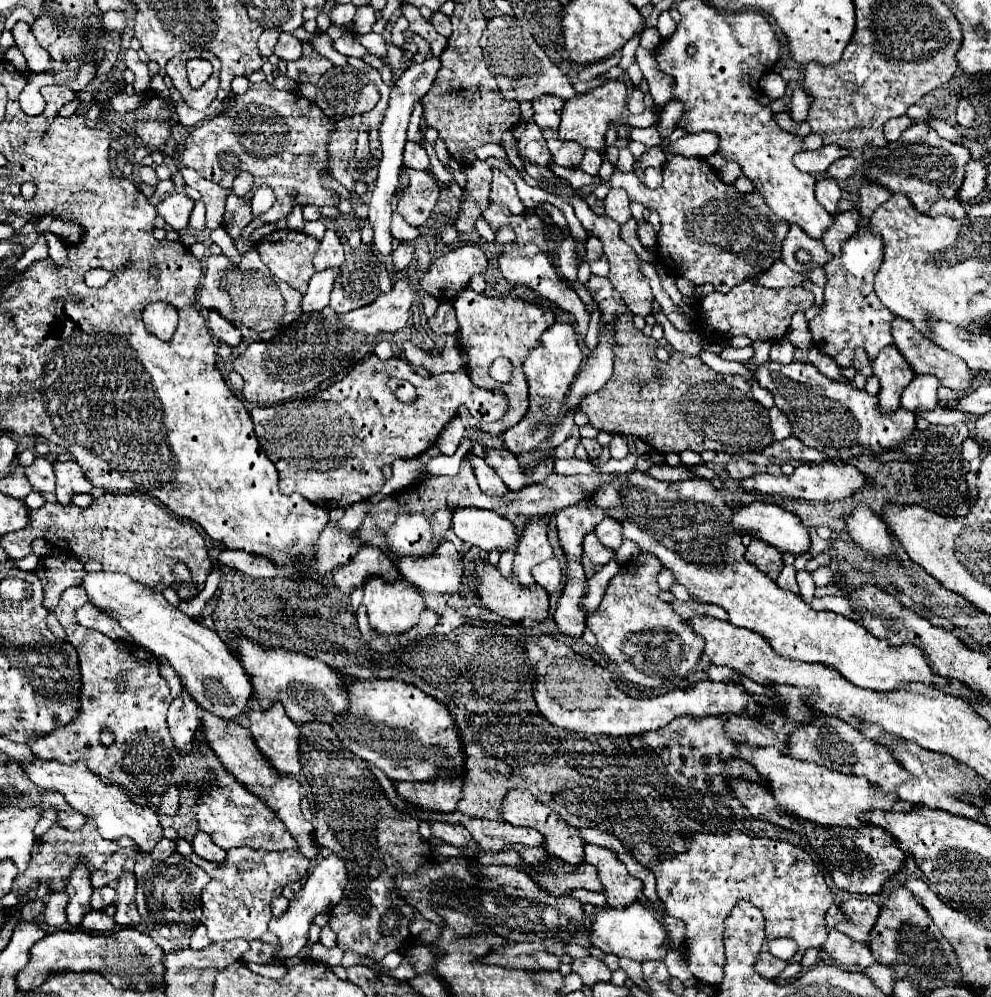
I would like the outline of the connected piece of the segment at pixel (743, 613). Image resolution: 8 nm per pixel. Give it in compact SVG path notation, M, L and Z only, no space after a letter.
M631 469L629 473L615 475L611 483L603 483L589 501L583 499L583 505L593 505L605 509L607 517L613 517L623 527L623 539L633 541L639 551L655 555L665 569L673 571L675 581L681 583L691 599L719 605L727 611L727 621L751 629L765 637L775 653L789 659L803 659L809 663L821 663L835 671L839 671L847 681L857 687L873 689L873 691L895 691L909 683L925 683L933 685L933 671L925 659L925 655L913 643L905 643L899 647L889 645L885 639L875 639L863 625L829 611L811 609L799 595L791 591L783 591L777 587L773 579L763 575L757 567L751 567L743 559L745 547L741 543L741 535L731 527L731 507L723 501L719 491L707 479L687 479L687 481L659 481L653 475Z

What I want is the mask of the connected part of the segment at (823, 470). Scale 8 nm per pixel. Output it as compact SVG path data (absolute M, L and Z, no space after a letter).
M821 463L821 465L799 465L795 467L793 475L779 475L773 477L769 473L753 475L741 481L741 489L745 493L759 493L767 497L793 497L793 499L807 499L807 501L839 501L845 497L851 497L853 493L863 487L863 475L859 475L859 469L853 465L835 465L835 463Z

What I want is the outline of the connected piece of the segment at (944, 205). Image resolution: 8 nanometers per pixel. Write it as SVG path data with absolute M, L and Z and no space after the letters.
M937 199L931 209L929 215L947 215L953 219L961 219L965 215L965 209L961 207L959 201L951 201L951 199Z

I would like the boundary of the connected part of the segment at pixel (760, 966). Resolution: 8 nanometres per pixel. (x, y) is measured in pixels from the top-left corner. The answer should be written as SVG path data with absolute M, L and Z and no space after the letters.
M763 949L761 953L759 953L759 961L757 961L757 965L755 965L755 971L761 975L761 977L765 977L765 979L773 979L773 977L777 977L787 965L791 965L789 961L781 961L781 959L775 959L767 949Z

